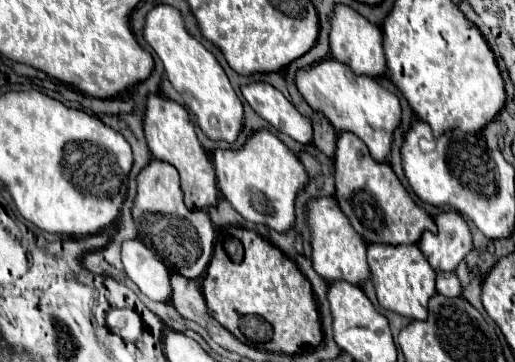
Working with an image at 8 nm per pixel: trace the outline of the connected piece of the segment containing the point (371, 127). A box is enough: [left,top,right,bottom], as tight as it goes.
[295,58,401,162]

